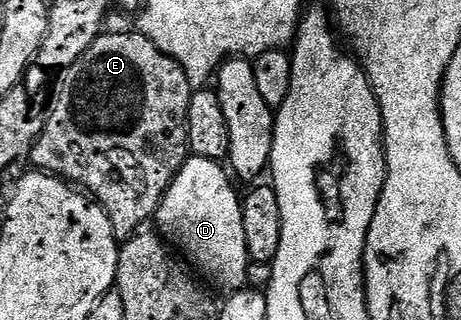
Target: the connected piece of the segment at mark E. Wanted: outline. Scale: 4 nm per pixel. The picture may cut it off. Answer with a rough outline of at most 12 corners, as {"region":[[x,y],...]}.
{"region":[[144,34],[58,78],[29,159],[122,244],[189,157],[192,84]]}

